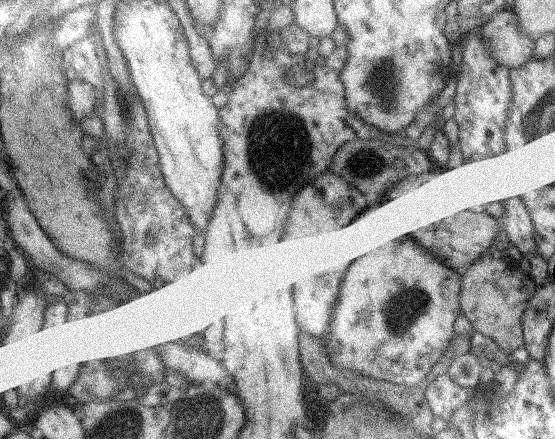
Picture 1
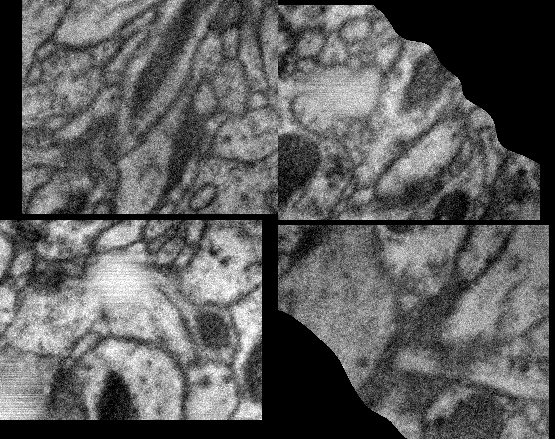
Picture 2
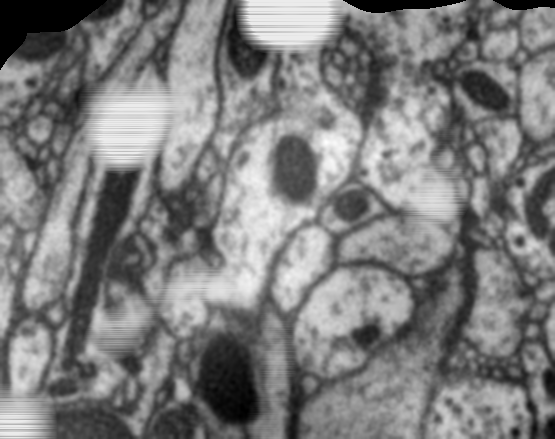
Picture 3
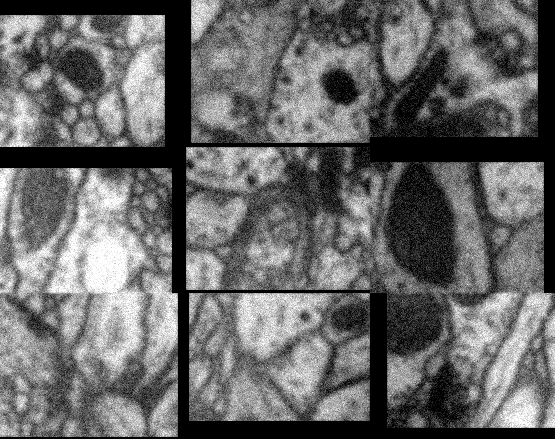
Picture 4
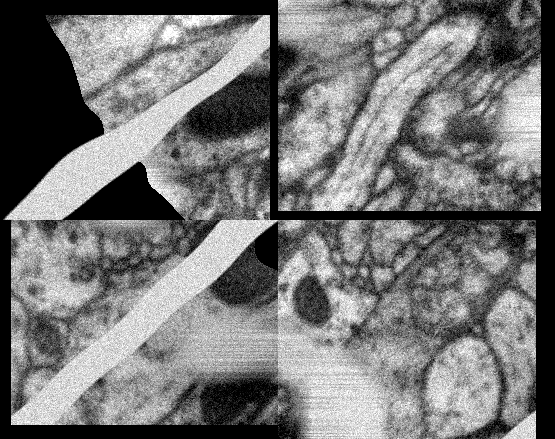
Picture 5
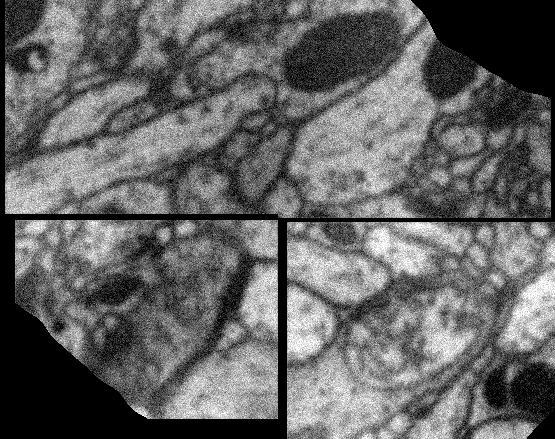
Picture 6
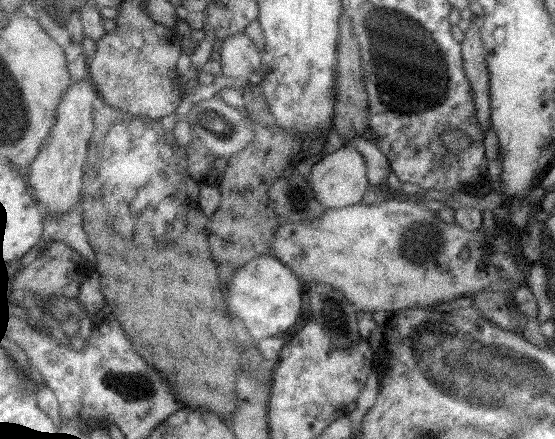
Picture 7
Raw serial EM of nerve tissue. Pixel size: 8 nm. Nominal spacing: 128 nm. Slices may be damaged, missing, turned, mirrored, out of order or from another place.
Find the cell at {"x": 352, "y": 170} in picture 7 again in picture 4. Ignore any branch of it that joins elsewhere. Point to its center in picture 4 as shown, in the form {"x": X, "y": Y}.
{"x": 300, "y": 373}

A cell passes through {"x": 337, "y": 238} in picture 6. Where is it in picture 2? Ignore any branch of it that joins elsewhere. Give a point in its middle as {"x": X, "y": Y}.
{"x": 210, "y": 330}

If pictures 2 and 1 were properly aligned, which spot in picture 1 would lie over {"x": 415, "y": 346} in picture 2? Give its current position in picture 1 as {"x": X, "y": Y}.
{"x": 289, "y": 416}

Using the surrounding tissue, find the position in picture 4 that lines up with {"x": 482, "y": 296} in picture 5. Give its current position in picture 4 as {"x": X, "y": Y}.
{"x": 233, "y": 230}

